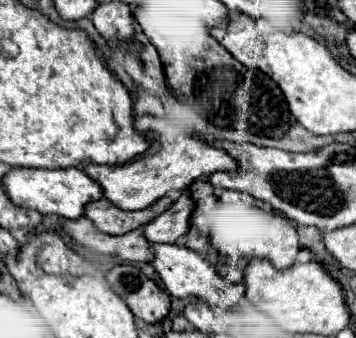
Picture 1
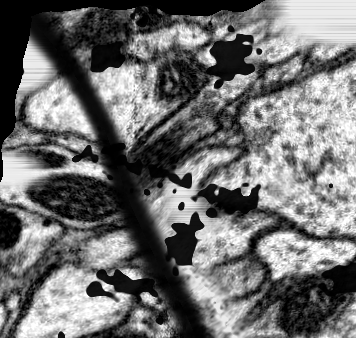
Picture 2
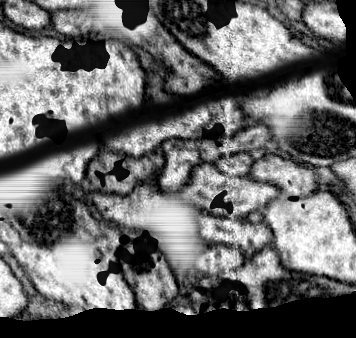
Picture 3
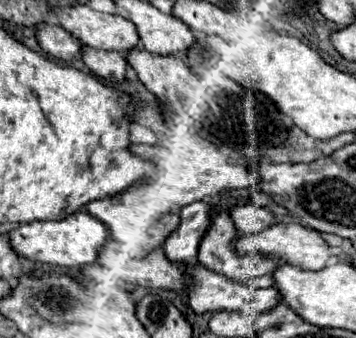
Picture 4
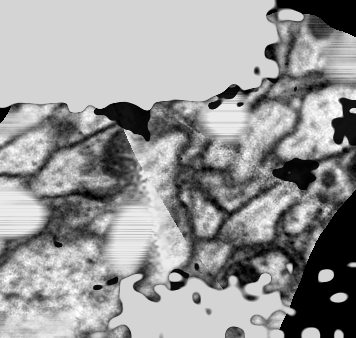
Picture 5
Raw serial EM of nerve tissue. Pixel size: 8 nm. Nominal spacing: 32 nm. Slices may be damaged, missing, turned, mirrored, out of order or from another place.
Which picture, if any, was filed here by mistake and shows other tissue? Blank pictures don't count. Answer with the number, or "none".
none

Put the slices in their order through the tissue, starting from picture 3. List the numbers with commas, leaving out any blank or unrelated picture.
3, 2, 4, 5, 1

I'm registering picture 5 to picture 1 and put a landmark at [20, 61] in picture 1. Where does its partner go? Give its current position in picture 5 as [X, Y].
[11, 318]

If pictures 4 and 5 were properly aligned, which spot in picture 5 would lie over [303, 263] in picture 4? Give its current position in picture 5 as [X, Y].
[285, 128]

